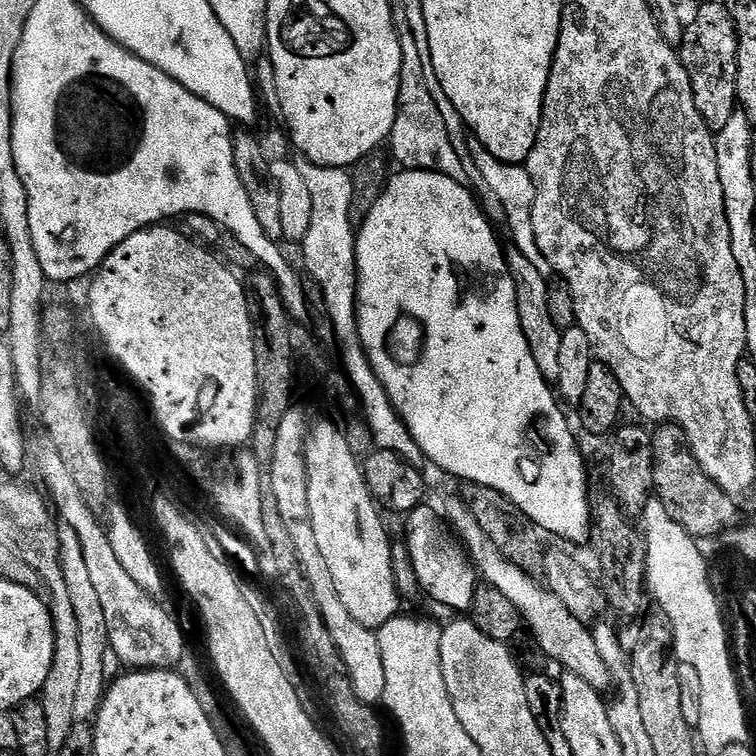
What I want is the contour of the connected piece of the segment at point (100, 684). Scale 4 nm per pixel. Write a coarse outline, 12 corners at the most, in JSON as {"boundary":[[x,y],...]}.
{"boundary":[[59,529],[60,565],[78,618],[74,718],[91,721],[106,691],[106,614],[78,535]]}

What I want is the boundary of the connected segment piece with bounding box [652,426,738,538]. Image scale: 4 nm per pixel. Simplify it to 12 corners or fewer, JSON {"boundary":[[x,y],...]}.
{"boundary":[[679,428],[652,437],[654,492],[694,538],[733,527],[736,503],[697,468]]}

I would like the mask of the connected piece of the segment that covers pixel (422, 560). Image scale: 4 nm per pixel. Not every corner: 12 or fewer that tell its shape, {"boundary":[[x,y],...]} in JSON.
{"boundary":[[429,506],[407,513],[419,591],[469,611],[478,573]]}

